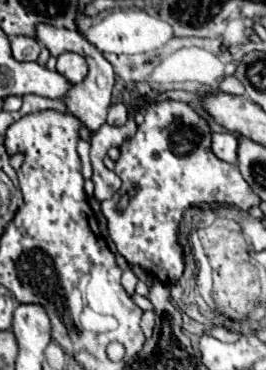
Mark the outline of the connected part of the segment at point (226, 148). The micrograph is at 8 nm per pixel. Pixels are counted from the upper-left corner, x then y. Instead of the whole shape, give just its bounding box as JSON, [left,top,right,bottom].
[211,133,239,163]

